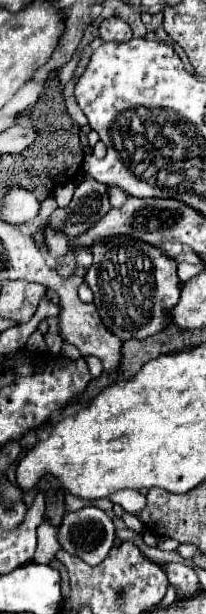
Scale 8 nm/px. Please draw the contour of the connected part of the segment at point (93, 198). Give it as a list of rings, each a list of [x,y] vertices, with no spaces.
[[[93,178],[83,180],[73,194],[73,200],[67,208],[57,208],[45,224],[41,224],[39,234],[41,242],[39,246],[47,250],[47,242],[43,238],[45,228],[53,228],[55,232],[63,232],[69,238],[79,236],[81,232],[89,230],[93,224],[97,224],[99,218],[105,216],[105,212],[111,210],[109,202],[109,186],[101,184]]]

